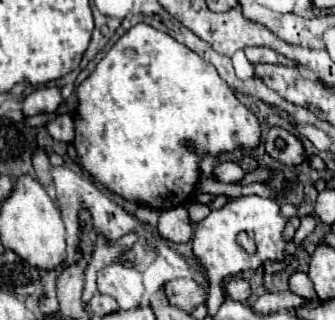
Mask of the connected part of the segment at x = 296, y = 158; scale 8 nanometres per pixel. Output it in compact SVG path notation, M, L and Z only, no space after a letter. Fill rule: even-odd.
M270 128L268 132L268 138L266 138L266 152L274 158L274 160L280 160L284 164L300 164L306 156L304 156L304 148L302 148L302 142L290 134L288 130L284 128ZM282 138L286 142L286 148L280 150L276 146L276 140Z

